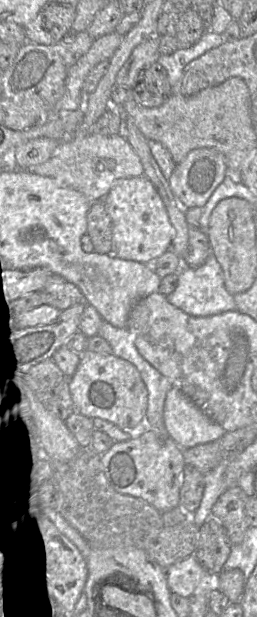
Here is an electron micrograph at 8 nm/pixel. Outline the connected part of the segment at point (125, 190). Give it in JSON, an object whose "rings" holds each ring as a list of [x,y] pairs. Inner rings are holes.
{"rings":[[[144,175],[115,181],[103,202],[112,221],[113,255],[151,265],[171,250],[175,229],[158,191]]]}

